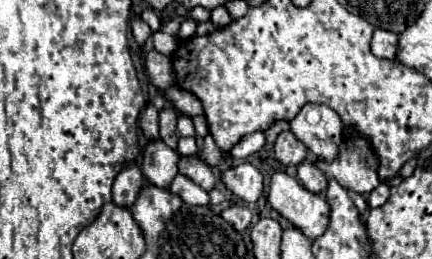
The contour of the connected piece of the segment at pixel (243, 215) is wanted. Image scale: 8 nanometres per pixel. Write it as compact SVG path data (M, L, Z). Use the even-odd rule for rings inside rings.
M232 205L232 207L226 207L222 213L222 219L226 223L230 223L234 229L238 229L238 233L242 233L248 225L250 225L250 211L246 207L240 207L240 205Z

